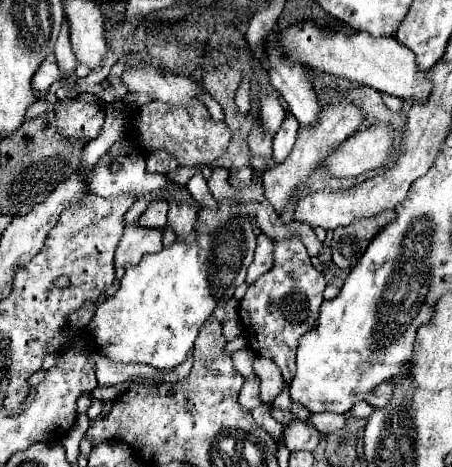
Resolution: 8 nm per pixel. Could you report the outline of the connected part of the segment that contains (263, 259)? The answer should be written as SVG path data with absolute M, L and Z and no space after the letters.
M266 234L258 236L258 246L256 246L254 262L248 266L248 276L246 276L248 284L256 282L258 276L266 274L274 266L274 248L272 246L274 246L272 238L268 238Z

